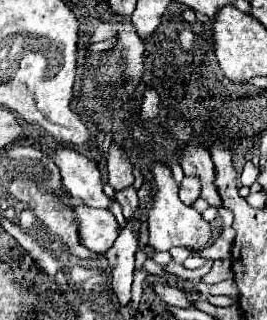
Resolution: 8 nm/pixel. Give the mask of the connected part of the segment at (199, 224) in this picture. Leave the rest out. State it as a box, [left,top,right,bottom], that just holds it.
[147,162,211,252]

